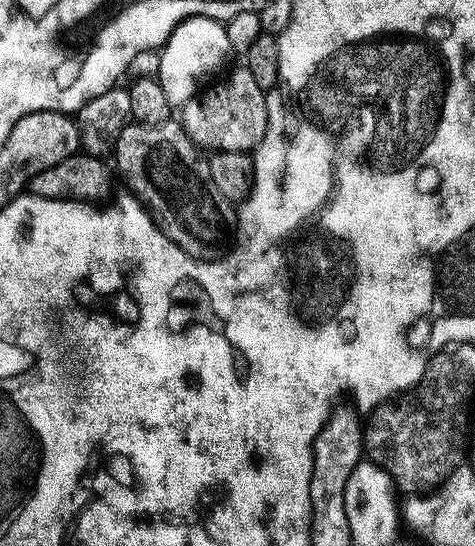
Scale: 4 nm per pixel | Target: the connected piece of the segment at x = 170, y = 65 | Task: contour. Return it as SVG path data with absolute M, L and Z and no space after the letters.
M189 16L187 20L183 20L168 35L168 41L162 45L162 51L159 53L161 56L158 79L162 90L166 90L168 101L173 106L187 104L197 95L207 76L217 75L215 72L227 62L231 52L230 38L226 38L226 30L221 21L211 20L208 16Z

